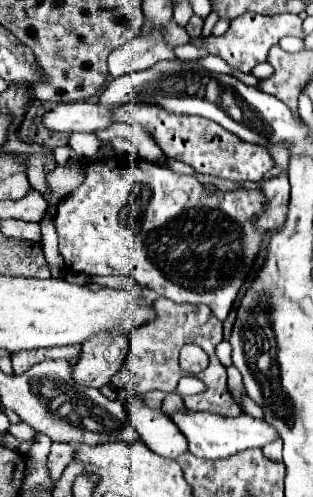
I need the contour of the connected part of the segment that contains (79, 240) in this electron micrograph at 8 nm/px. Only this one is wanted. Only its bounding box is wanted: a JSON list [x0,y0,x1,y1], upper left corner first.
[54,155,268,321]

